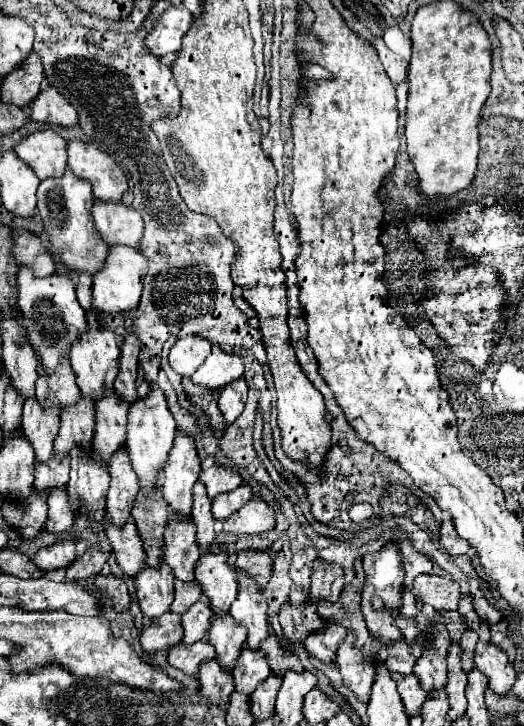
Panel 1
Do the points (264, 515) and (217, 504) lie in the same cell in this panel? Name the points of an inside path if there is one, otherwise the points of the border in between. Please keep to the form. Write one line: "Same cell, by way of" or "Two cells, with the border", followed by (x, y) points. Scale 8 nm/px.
Two cells, with the border (224, 521), (232, 517), (232, 515), (235, 515), (238, 512), (238, 509), (241, 509), (253, 497)

